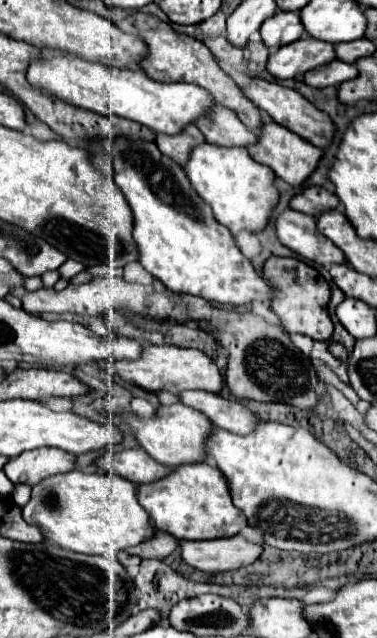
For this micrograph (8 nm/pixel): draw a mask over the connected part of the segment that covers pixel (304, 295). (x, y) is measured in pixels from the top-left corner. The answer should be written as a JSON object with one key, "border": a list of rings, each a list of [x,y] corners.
{"border":[[[269,257],[263,265],[263,277],[275,289],[269,299],[271,311],[281,319],[287,333],[301,333],[311,339],[329,339],[333,333],[333,323],[327,313],[327,303],[331,297],[327,281],[311,265],[293,257]]]}

